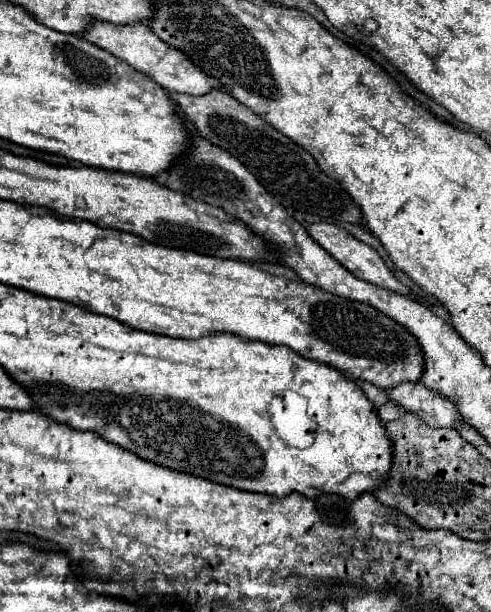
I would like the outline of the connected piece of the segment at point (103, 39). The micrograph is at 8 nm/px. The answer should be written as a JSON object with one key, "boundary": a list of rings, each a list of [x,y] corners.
{"boundary":[[[93,19],[91,25],[85,29],[85,33],[79,33],[79,37],[83,37],[89,43],[95,43],[97,47],[101,47],[105,51],[111,51],[117,59],[123,59],[133,69],[149,75],[167,93],[177,91],[177,93],[185,93],[185,95],[201,95],[201,93],[207,93],[209,89],[221,87],[219,81],[215,81],[213,77],[207,77],[199,67],[195,67],[187,57],[183,57],[183,53],[179,53],[177,49],[171,49],[171,45],[159,41],[159,37],[155,37],[155,33],[151,33],[151,29],[145,23],[115,25],[109,21]]]}

